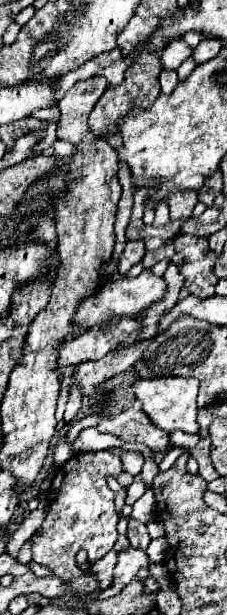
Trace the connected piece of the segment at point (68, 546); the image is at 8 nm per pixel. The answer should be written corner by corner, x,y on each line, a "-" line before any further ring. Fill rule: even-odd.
83,452
75,454
67,460
51,482
49,488
49,512
43,520
41,528
31,536
33,560
49,566
55,576
63,578
71,584
73,592
83,596
87,592
95,592
99,588
97,576
91,574
91,566
103,558
117,540
117,520
119,514
115,512
113,498
115,494
107,486
107,476
117,478
123,472
121,458
111,452
-
85,550
89,568
81,568
75,560
77,552

